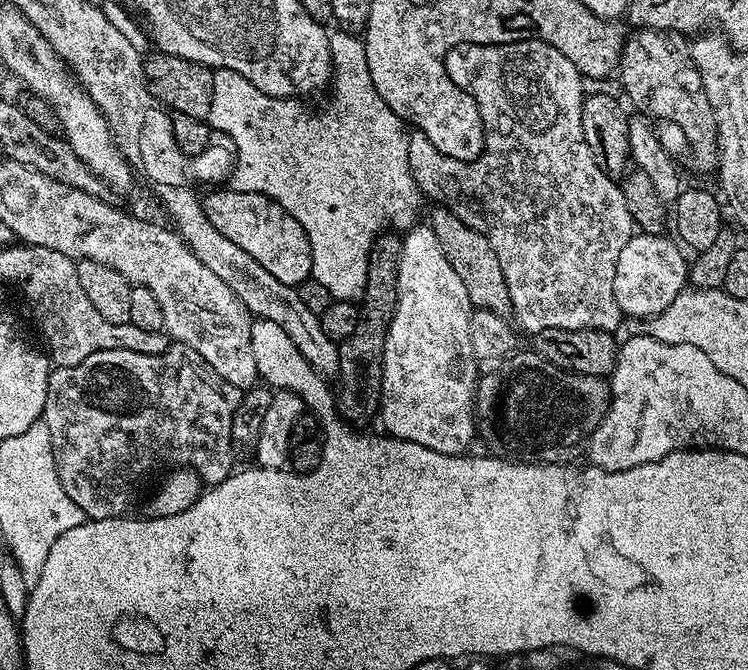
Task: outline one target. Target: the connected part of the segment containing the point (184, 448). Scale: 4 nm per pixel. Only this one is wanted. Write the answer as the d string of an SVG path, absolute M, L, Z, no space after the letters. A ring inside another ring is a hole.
M179 342L169 343L168 349L162 354L138 354L134 350L102 350L90 354L78 366L69 368L53 367L48 374L48 389L46 390L46 406L42 422L46 430L50 430L50 442L54 450L54 466L58 470L58 478L62 482L62 490L70 494L74 506L84 511L90 520L110 520L120 518L132 504L132 487L136 480L143 478L147 472L155 470L159 464L168 466L183 466L191 470L205 485L221 484L233 471L234 457L230 442L230 422L234 418L234 410L240 405L241 389L234 387L208 365L194 350L190 350Z

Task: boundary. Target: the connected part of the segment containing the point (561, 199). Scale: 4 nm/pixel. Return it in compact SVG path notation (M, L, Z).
M539 38L519 40L513 44L459 44L454 46L446 54L444 59L446 74L460 88L466 88L469 94L476 99L476 105L480 111L480 117L484 123L484 155L477 160L455 160L449 156L443 156L441 152L430 142L430 138L419 134L409 135L408 161L412 177L416 187L425 197L428 196L437 205L449 208L466 226L478 230L490 242L490 250L498 254L498 262L502 265L502 274L506 276L506 286L510 290L511 315L516 315L515 323L521 329L525 328L529 334L535 334L542 330L557 328L558 330L582 330L583 328L597 328L603 332L615 333L616 327L622 321L622 313L618 302L614 298L614 270L618 266L618 254L622 254L622 246L634 234L634 225L630 210L626 210L626 198L624 189L613 177L609 176L600 163L590 154L590 146L586 146L586 134L582 134L582 106L586 95L585 77L570 62L570 58L558 54L554 46Z

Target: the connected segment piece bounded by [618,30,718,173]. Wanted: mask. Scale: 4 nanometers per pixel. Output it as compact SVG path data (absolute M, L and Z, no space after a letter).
M636 30L624 41L620 55L618 77L626 95L632 99L633 109L655 118L657 121L676 124L678 130L688 143L687 151L692 152L692 164L700 172L715 173L718 168L718 149L716 146L716 112L710 106L706 96L702 74L696 68L689 41L683 35L674 32L657 32L655 30Z

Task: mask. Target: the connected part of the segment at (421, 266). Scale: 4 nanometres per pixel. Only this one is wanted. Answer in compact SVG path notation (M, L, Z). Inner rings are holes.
M417 222L403 233L400 241L400 251L396 262L398 274L398 286L396 287L396 309L392 315L392 321L388 332L384 335L384 373L380 383L380 402L378 405L378 420L384 423L383 431L387 435L395 436L398 440L414 442L418 446L426 446L430 450L438 450L438 454L450 454L458 456L469 451L472 439L478 436L478 417L474 411L476 406L476 389L478 387L478 365L474 354L470 350L470 317L474 311L470 298L466 294L466 286L462 286L462 278L454 271L454 266L442 254L442 246L438 246L438 238L434 238L434 230L431 223Z

